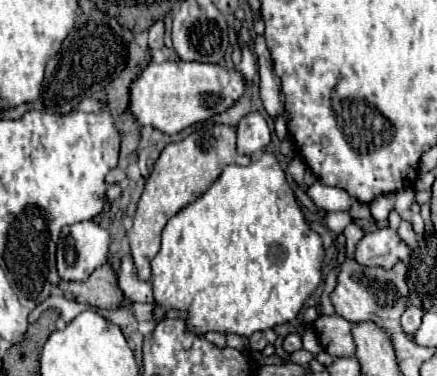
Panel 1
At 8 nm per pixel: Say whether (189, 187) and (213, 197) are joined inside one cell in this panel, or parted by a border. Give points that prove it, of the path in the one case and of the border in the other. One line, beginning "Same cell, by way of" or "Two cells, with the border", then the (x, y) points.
Two cells, with the border (168, 221), (182, 208), (195, 202), (220, 177), (224, 166), (235, 164)

